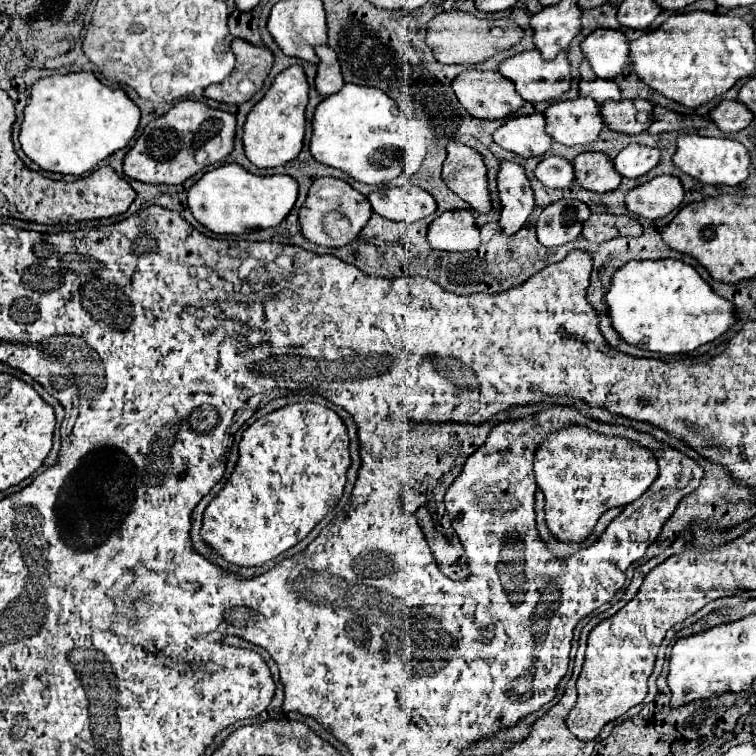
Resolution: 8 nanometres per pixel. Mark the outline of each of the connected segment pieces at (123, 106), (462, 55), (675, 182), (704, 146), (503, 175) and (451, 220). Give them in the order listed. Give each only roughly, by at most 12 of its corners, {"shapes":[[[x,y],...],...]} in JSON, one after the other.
{"shapes":[[[93,72],[33,84],[19,142],[81,176],[137,132],[141,110]],[[441,12],[427,46],[443,64],[477,64],[509,50],[523,28]],[[657,176],[633,188],[625,204],[657,220],[679,208],[677,176]],[[681,134],[673,162],[703,184],[739,186],[749,150],[729,138]],[[503,160],[499,226],[511,236],[535,210],[523,166]],[[449,210],[429,224],[435,250],[479,246],[471,210]]]}

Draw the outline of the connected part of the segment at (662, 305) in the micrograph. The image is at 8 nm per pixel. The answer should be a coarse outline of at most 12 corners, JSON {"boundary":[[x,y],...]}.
{"boundary":[[681,260],[627,262],[605,300],[623,340],[691,352],[735,306]]}

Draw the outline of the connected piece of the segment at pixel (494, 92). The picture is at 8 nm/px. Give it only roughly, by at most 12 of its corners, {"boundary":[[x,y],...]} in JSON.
{"boundary":[[465,70],[453,80],[463,108],[483,120],[525,104],[499,72]]}

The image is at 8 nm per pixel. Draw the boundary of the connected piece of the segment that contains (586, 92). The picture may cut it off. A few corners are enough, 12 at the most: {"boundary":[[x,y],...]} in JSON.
{"boundary":[[583,60],[579,94],[605,100],[621,100],[613,80],[595,76],[591,64]]}

